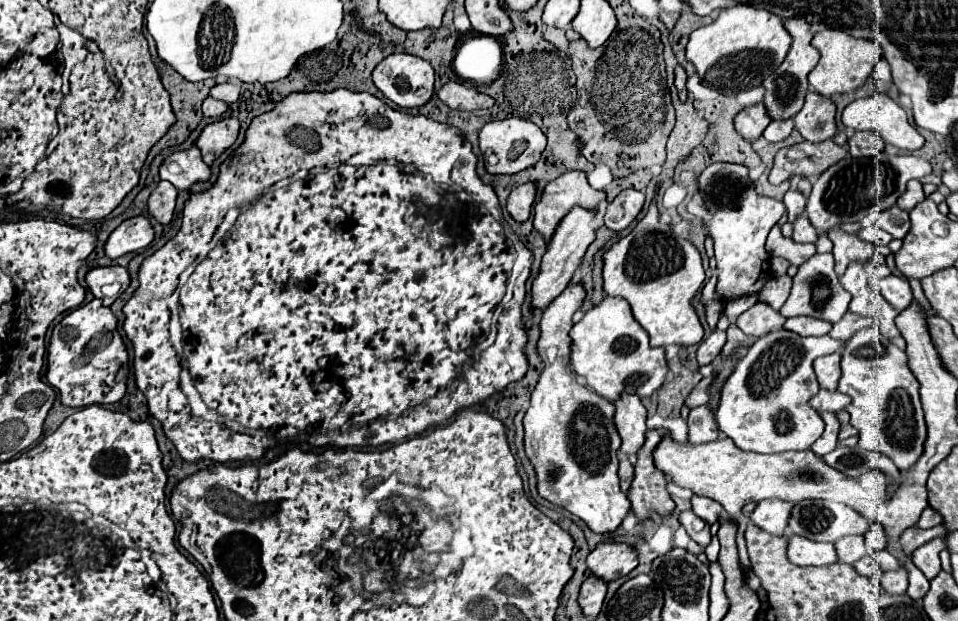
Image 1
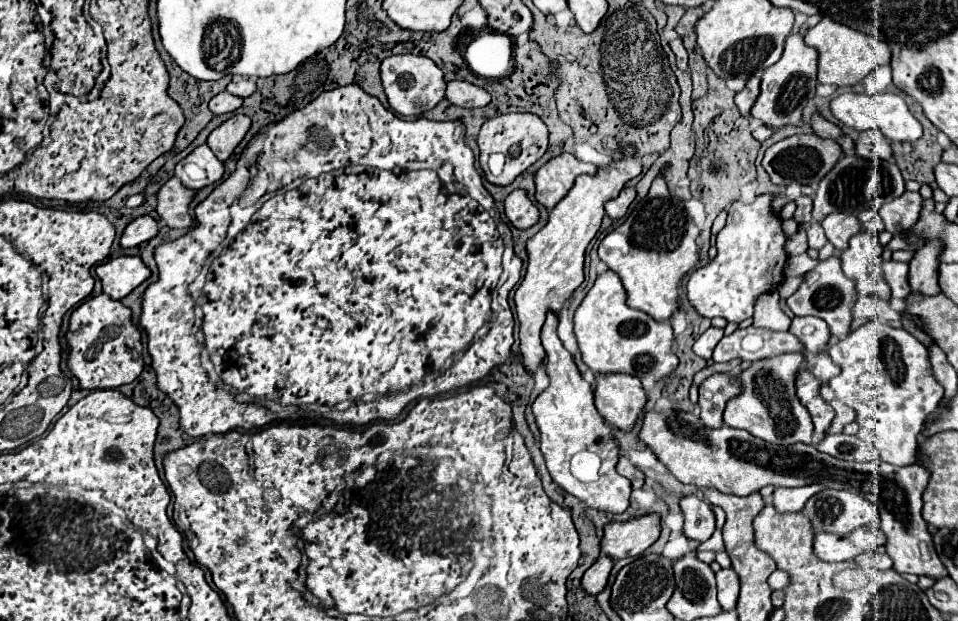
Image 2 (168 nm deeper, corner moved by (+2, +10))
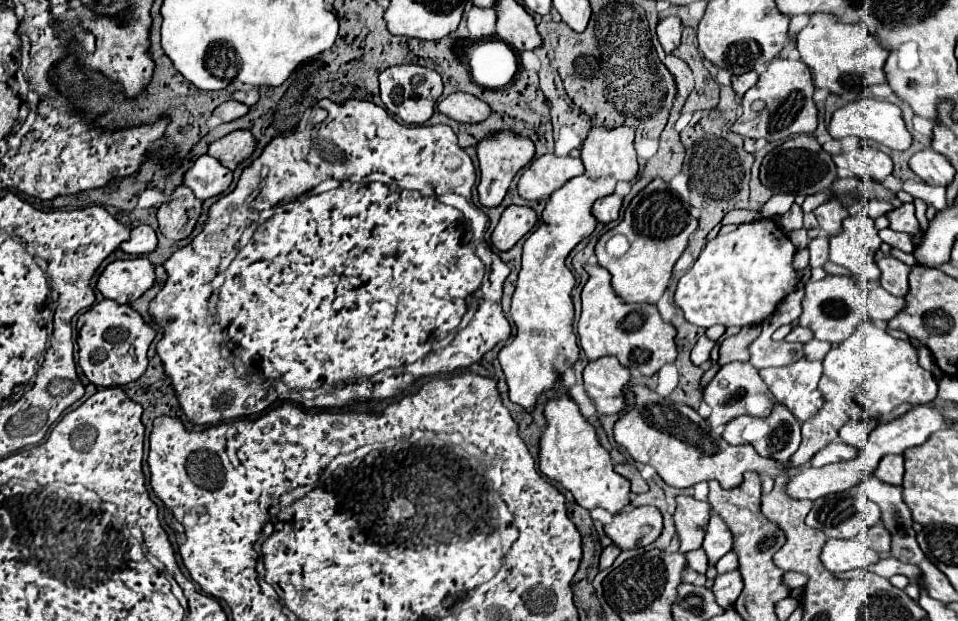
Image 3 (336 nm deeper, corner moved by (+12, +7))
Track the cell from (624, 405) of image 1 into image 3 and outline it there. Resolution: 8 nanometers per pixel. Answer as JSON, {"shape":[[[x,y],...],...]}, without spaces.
{"shape":[[[602,357],[602,359],[596,359],[596,361],[590,361],[584,369],[584,387],[586,387],[586,393],[596,401],[596,409],[598,413],[602,415],[612,415],[612,413],[618,413],[624,409],[624,391],[622,387],[628,383],[630,379],[630,371],[626,367],[622,367],[618,363],[618,359],[614,357]]]}

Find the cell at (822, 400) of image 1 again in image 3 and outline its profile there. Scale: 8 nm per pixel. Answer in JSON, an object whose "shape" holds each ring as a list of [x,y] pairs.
{"shape":[[[812,339],[812,341],[808,341],[806,345],[804,345],[804,355],[806,355],[806,359],[810,359],[810,361],[822,361],[824,357],[826,357],[826,353],[830,351],[830,343],[826,343],[826,341],[818,341],[818,339]]]}

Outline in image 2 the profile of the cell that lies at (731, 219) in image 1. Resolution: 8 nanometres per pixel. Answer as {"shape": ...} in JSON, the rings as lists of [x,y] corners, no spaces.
{"shape":[[[760,194],[754,202],[744,204],[740,200],[728,206],[726,226],[716,236],[718,254],[704,268],[692,272],[688,280],[688,300],[692,306],[708,318],[722,316],[728,322],[742,322],[752,316],[756,298],[774,290],[784,278],[784,264],[788,260],[784,252],[786,236],[780,228],[780,218],[772,212],[776,194]]]}

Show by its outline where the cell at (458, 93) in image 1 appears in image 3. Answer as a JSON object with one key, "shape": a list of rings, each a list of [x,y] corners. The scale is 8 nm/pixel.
{"shape":[[[452,93],[438,103],[438,111],[460,123],[482,123],[490,115],[490,107],[468,93]]]}

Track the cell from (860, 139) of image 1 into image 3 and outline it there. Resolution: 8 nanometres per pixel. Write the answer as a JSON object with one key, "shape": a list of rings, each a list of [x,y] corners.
{"shape":[[[860,147],[856,153],[848,155],[850,171],[862,179],[874,179],[882,183],[892,173],[892,161],[886,153],[872,147]]]}

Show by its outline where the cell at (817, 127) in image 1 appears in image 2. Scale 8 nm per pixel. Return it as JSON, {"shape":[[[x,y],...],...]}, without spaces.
{"shape":[[[816,110],[816,112],[812,114],[812,118],[810,118],[810,126],[812,126],[814,134],[816,134],[816,136],[820,136],[820,138],[836,140],[838,136],[842,136],[840,126],[836,126],[836,124],[832,124],[832,122],[828,122],[828,120],[824,120],[824,118],[820,116],[820,112],[818,112],[818,110]]]}

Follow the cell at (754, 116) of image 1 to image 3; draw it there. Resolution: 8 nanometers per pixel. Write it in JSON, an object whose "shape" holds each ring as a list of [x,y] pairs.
{"shape":[[[748,71],[748,73],[742,73],[742,75],[734,75],[732,77],[732,89],[738,93],[738,95],[744,95],[750,87],[754,87],[758,81],[758,73],[756,71]]]}

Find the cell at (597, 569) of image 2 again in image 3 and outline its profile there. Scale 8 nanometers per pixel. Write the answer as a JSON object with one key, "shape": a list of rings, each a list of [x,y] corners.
{"shape":[[[608,545],[600,555],[600,569],[606,569],[614,563],[614,559],[620,555],[620,549],[616,545]]]}

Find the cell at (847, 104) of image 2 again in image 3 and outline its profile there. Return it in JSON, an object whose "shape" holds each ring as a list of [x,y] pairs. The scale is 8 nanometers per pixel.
{"shape":[[[866,97],[866,99],[860,99],[860,101],[848,103],[842,109],[834,111],[828,131],[830,131],[830,135],[834,139],[844,139],[844,137],[852,137],[854,135],[854,137],[860,137],[860,139],[876,141],[880,145],[886,145],[886,147],[898,149],[898,151],[908,149],[910,143],[912,143],[912,135],[906,131],[900,107],[890,103],[890,101],[874,99],[874,97]]]}

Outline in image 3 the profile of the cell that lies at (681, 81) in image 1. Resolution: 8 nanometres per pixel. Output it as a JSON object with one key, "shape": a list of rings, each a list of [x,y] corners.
{"shape":[[[674,15],[664,17],[664,19],[658,23],[656,31],[658,31],[658,39],[660,39],[664,51],[666,51],[666,53],[672,53],[672,51],[678,47],[678,43],[680,43],[682,19],[680,19],[680,17],[674,17]]]}

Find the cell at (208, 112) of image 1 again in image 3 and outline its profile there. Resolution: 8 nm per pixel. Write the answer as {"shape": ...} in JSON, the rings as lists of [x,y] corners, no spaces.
{"shape":[[[226,101],[226,103],[222,103],[218,109],[216,109],[216,115],[222,119],[222,121],[234,121],[234,119],[240,119],[240,117],[244,117],[246,113],[250,111],[250,107],[248,105],[242,105],[242,103],[238,103],[238,101]]]}

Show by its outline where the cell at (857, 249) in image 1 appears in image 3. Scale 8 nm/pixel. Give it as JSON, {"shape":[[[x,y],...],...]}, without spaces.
{"shape":[[[830,199],[822,205],[818,205],[814,209],[814,215],[820,223],[820,229],[826,235],[834,235],[842,229],[842,219],[848,217],[848,211],[846,211],[846,207],[842,207],[842,203],[838,203],[836,199]]]}

